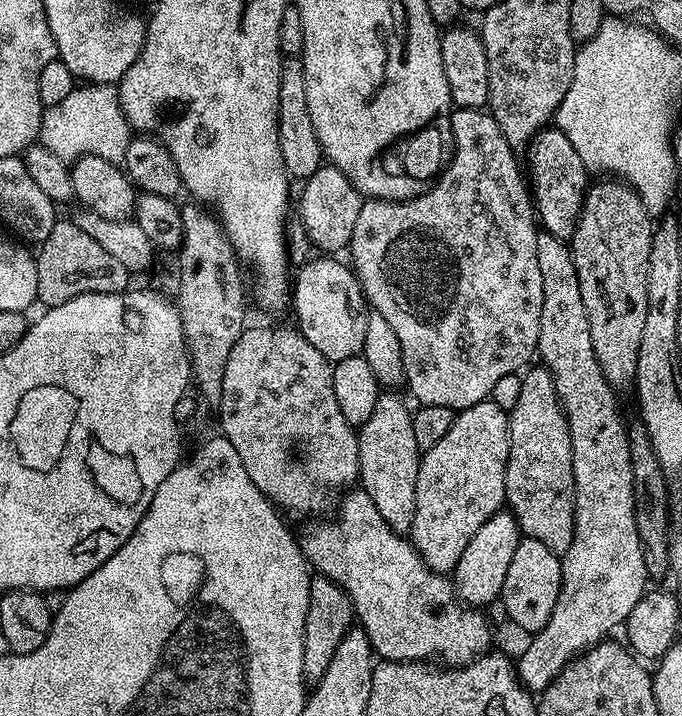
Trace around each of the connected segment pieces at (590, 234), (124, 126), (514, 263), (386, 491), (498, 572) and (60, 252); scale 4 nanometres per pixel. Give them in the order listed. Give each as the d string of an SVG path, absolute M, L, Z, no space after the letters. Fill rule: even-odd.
M600 178L597 180L600 180L597 184L596 181L589 183L588 190L584 194L584 205L580 211L580 217L576 223L570 247L572 257L574 258L574 270L578 270L578 287L582 289L582 306L586 306L586 318L590 322L590 342L594 342L594 354L598 358L598 366L612 389L631 389L636 378L636 371L638 370L638 350L642 342L642 326L646 326L646 314L648 313L648 263L650 262L650 246L652 245L654 220L653 217L648 215L646 206L642 206L640 195L630 185L625 184L623 179Z
M90 83L77 85L64 101L45 108L38 137L39 143L65 162L88 155L106 158L112 164L123 163L131 139L132 129L121 108L119 89L113 84Z
M456 108L451 116L452 144L456 149L453 150L452 161L445 166L444 173L442 168L428 191L409 200L365 199L362 210L358 210L358 222L354 222L350 264L356 279L360 281L360 289L364 291L364 299L378 314L382 314L382 318L386 318L386 322L390 322L390 330L398 334L398 342L402 346L406 388L420 399L421 405L446 406L459 410L489 399L499 380L506 378L506 374L511 372L519 373L529 363L528 355L536 352L538 326L542 318L542 270L538 270L538 217L530 199L525 173L521 165L520 168L516 165L517 153L506 142L492 113L484 108Z
M382 394L374 406L374 414L359 425L360 475L362 491L370 494L378 514L386 518L386 526L401 534L411 533L416 505L416 483L420 469L421 451L414 442L412 412L396 394Z
M501 510L493 514L478 529L478 534L470 538L470 546L462 550L462 558L458 558L454 569L454 587L456 595L468 606L484 606L480 604L496 604L500 599L502 582L506 582L506 570L510 566L510 558L514 558L514 550L522 539L520 527L512 513Z
M57 219L45 240L39 241L40 252L35 253L38 270L36 299L48 308L57 308L82 294L106 294L123 292L129 287L130 273L110 250L102 250L86 230L78 230L71 220Z

